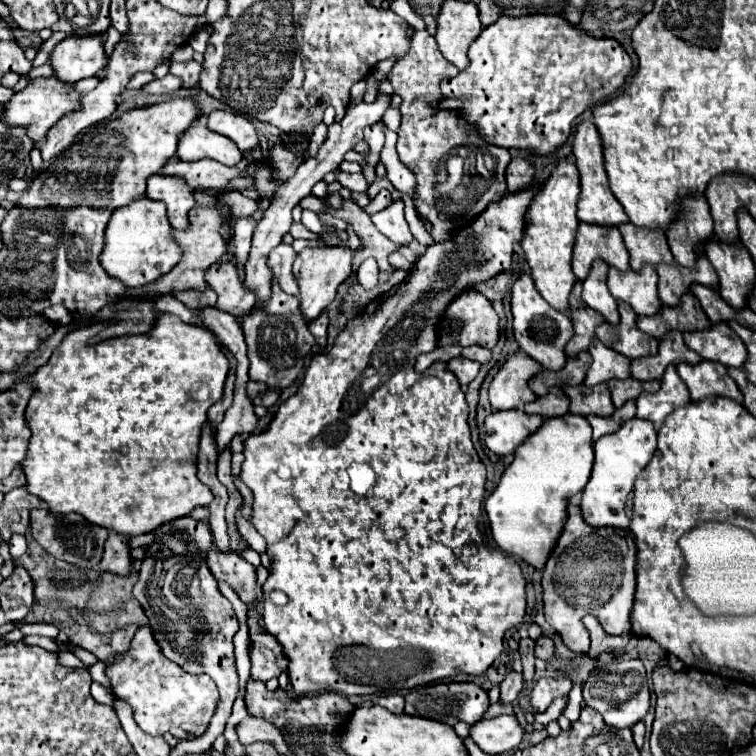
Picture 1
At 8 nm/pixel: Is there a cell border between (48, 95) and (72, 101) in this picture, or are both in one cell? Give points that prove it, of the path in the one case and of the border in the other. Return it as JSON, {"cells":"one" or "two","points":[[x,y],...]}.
{"cells":"one","points":[[61,101]]}

